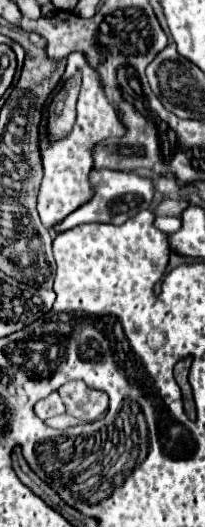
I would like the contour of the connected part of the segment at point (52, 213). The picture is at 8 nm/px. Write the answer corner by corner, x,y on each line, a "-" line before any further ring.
73,52
67,58
63,82
69,80
77,70
83,74
83,84
81,84
81,92
79,92
79,100
77,100
77,122
75,122
69,138
49,146
49,150
61,150
61,154
49,152
49,164
45,166
41,190
37,196
39,218
49,230
55,224
59,224
63,220
63,216
67,218
67,214
71,214
73,210
77,210
91,198
93,190
89,184
89,172
93,170
93,148
105,138
115,138
115,136
119,138
125,134
125,124
119,118
119,114
115,112
115,108
111,106
111,102
107,100
97,70
93,66
89,66
85,54

